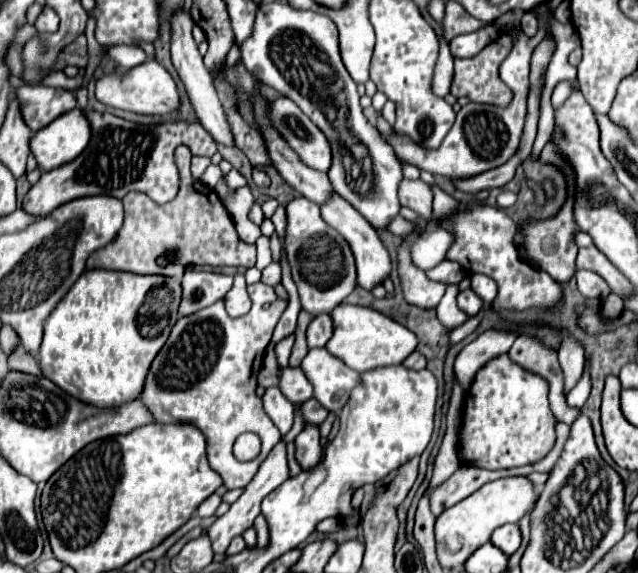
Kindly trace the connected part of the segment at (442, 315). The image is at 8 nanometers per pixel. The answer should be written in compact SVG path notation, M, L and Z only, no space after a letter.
M448 285L440 305L436 307L436 315L438 315L438 321L442 321L442 325L448 329L456 329L460 327L462 323L466 323L470 317L456 305L456 296L459 293L459 285Z

